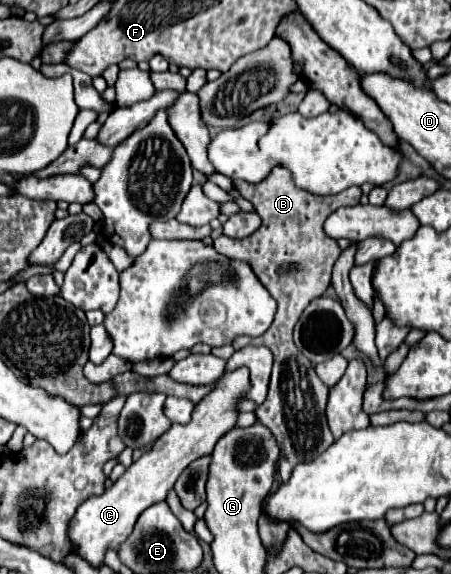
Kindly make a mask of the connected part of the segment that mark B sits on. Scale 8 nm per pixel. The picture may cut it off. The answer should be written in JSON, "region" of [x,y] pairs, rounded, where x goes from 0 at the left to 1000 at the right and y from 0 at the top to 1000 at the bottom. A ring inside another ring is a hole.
{"region":[[[612,291],[581,319],[519,319],[532,340],[559,350],[559,357],[568,361],[568,371],[581,378],[581,395],[545,416],[510,416],[488,409],[475,420],[475,434],[497,448],[545,455],[559,465],[563,479],[576,486],[576,493],[616,524],[612,556],[581,587],[523,587],[514,601],[519,608],[537,608],[545,601],[585,601],[608,618],[594,692],[581,706],[572,706],[568,726],[608,754],[616,779],[625,779],[616,814],[625,838],[639,838],[652,810],[670,803],[692,803],[696,796],[705,796],[705,789],[741,772],[723,733],[727,678],[701,657],[692,632],[656,608],[647,594],[647,573],[683,528],[727,503],[741,455],[758,441],[749,423],[718,406],[718,385],[754,357],[794,357],[803,329],[776,326],[741,343],[705,343],[678,336],[674,329],[661,329],[652,322],[652,312],[643,308],[643,298],[630,291]]]}

